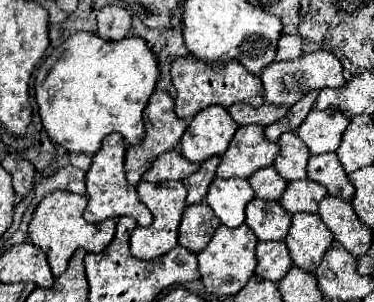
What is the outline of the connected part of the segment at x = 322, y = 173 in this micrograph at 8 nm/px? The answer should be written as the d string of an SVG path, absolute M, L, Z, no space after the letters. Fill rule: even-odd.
M323 153L323 155L311 155L309 157L309 167L307 167L307 177L311 181L321 183L327 187L329 195L337 195L345 201L353 199L353 185L347 179L347 173L343 171L343 165L339 163L335 153Z

